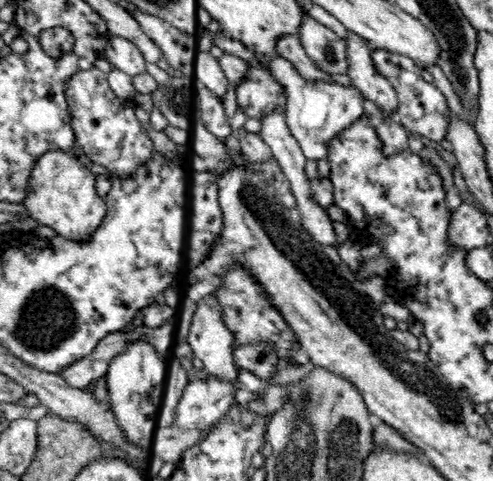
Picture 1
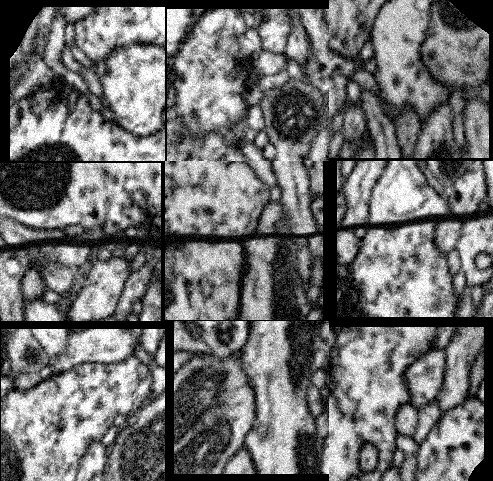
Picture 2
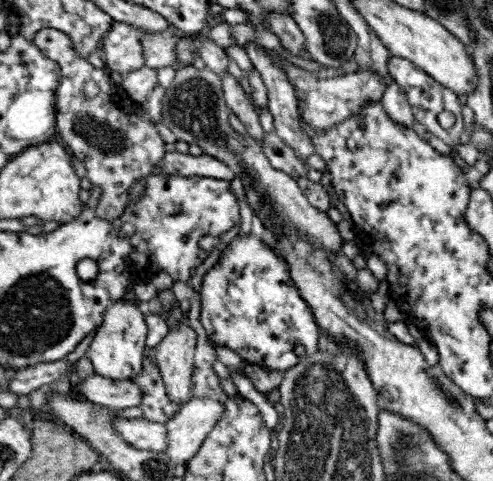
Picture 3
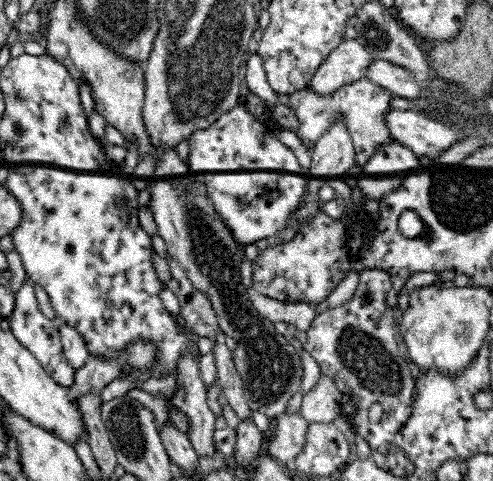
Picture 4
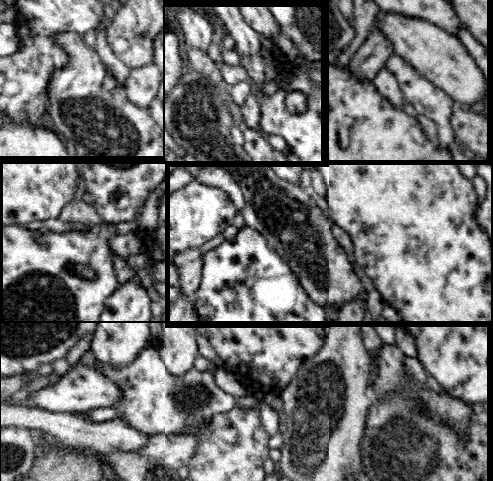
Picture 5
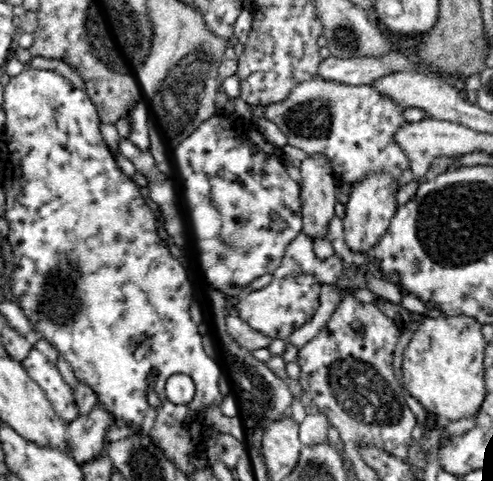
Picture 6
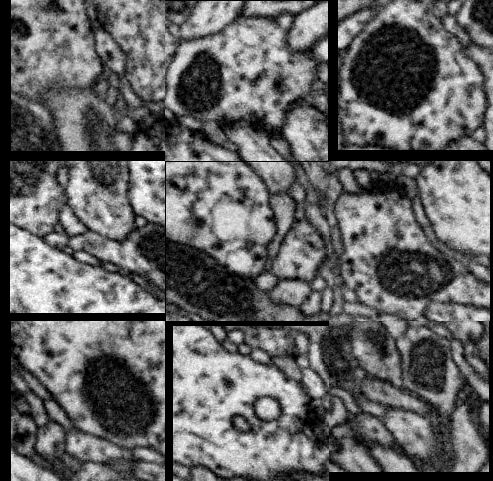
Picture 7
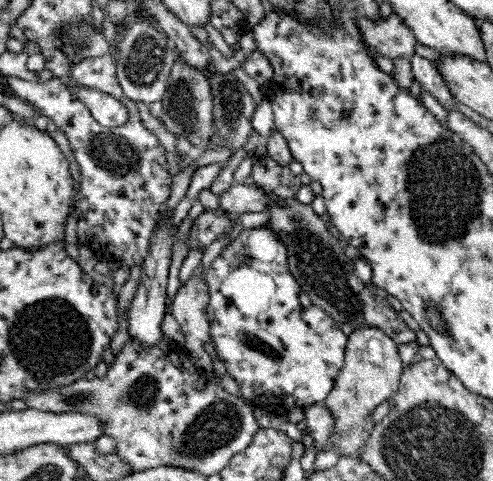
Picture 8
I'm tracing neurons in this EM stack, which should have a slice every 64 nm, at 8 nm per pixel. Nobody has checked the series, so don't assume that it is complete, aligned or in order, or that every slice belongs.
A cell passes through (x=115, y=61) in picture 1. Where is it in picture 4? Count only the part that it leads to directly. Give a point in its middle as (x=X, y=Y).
(x=325, y=450)

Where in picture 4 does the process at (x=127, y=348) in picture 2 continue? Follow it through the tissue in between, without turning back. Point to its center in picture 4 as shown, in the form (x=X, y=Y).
(x=345, y=61)

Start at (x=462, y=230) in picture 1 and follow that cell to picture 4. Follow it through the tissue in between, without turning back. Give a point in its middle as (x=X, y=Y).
(x=4, y=214)

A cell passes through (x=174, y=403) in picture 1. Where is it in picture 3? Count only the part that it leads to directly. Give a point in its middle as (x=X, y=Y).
(x=176, y=357)

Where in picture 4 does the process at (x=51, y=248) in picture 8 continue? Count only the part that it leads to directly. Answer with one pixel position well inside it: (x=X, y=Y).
(x=468, y=192)

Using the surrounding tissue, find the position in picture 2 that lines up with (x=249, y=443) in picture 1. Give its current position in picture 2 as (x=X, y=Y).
(x=124, y=404)

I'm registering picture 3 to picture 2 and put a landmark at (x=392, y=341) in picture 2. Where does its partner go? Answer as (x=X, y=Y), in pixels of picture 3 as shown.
(x=431, y=217)

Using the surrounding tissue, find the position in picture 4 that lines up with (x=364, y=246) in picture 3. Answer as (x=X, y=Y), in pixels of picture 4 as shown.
(x=131, y=202)

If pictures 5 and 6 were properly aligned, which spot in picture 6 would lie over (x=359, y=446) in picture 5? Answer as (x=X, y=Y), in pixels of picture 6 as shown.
(x=142, y=50)

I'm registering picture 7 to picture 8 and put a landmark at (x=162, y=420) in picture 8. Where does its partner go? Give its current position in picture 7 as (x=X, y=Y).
(x=248, y=63)

